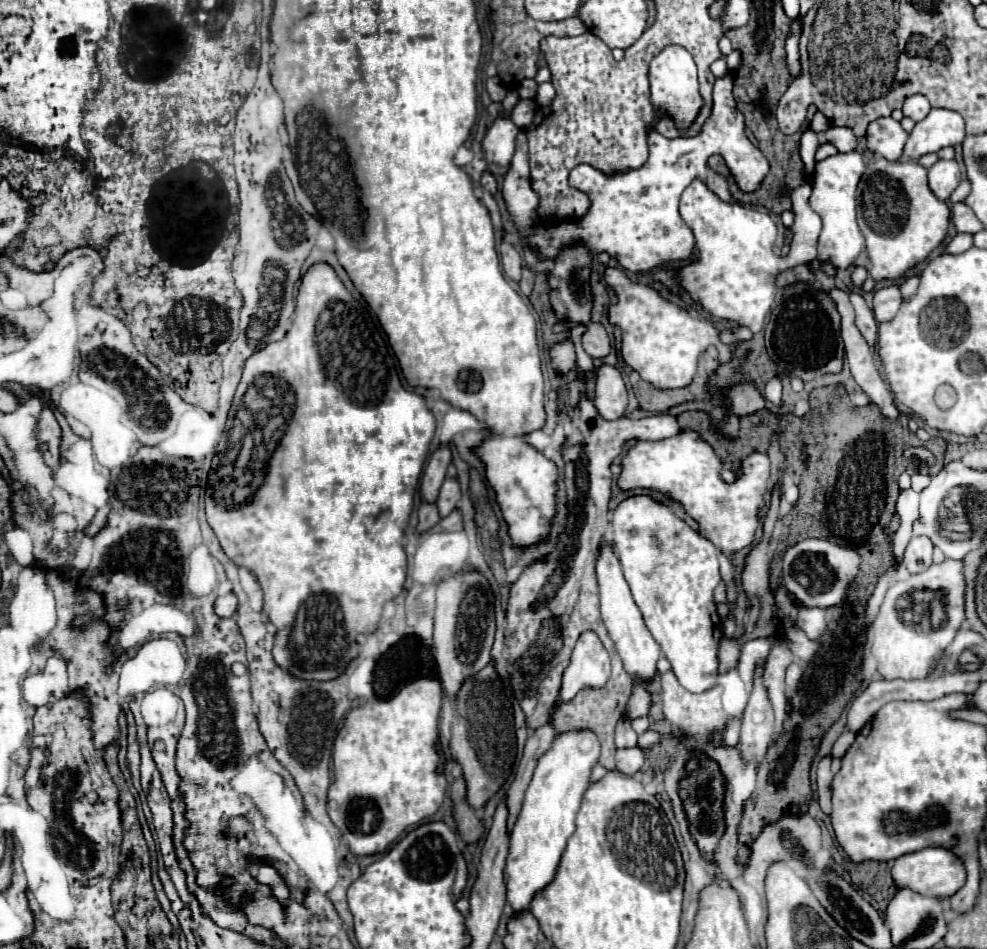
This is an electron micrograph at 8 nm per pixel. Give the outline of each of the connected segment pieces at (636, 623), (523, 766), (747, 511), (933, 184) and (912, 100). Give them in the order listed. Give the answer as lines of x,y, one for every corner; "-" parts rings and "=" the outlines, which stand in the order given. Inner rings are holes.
607,539
601,541
595,573
597,573
599,597
601,597
601,615
603,615
603,621
607,625
611,639
617,645
617,651
619,651
623,665
625,665
625,671
631,673
633,677
639,677
639,679
651,679
655,675
655,663
663,651
659,649
659,643
651,637
649,629
645,627
639,607
635,605
635,601
631,597
631,589
627,589
627,579
623,577
619,557
615,557
615,547
=
545,723
539,729
533,729
529,739
527,739
525,753
523,753
523,759
519,763
519,771
517,771
515,781
511,783
511,789
509,789
509,795
507,795
507,805
509,805
509,823
507,823
507,827
509,829
513,829
513,823
519,815
521,801
523,801
523,795
525,795
525,791
529,787
529,781
533,777
535,765
537,765
539,757
551,747
553,739
555,739
555,725
551,725
551,723
=
681,431
663,441
635,441
623,457
617,485
621,491
651,489
679,503
687,515
697,521
699,535
707,537
719,553
733,559
735,553
755,541
755,531
761,525
759,513
761,507
765,507
771,477
771,459
767,453
755,451
747,455
741,465
747,465
747,469
739,469
737,479
725,483
721,479
723,461
717,457
715,449
701,439
697,431
=
939,159
931,169
929,169
929,189
939,197
941,201
947,201
949,195
957,189
961,181
961,171
957,161
945,161
=
913,95
913,97
909,97
909,99
905,101
905,105
903,105
905,117
911,117
913,121
925,119
929,111
931,111
931,105
929,105
929,101
927,101
925,95

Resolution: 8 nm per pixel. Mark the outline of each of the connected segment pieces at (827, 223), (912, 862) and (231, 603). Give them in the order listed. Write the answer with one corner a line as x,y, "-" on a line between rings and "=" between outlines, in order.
857,151
837,153
815,165
815,183
813,183
813,193
809,203
823,221
817,253
819,253
819,259
831,259
837,269
851,267
857,255
865,247
865,237
861,235
861,229
855,219
855,191
863,175
863,169
865,169
863,157
=
925,847
915,853
907,853
899,857
891,869
891,875
897,883
897,887
909,887
921,895
929,897
951,897
955,891
959,891
967,881
967,871
961,857
955,857
951,849
945,847
=
227,593
223,597
217,597
215,613
219,617
233,617
235,611
237,611
237,597
235,597
235,593

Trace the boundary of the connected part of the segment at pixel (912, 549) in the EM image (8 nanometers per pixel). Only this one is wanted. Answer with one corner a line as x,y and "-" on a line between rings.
925,535
913,537
907,545
907,549
905,549
903,563
911,573
925,571
933,563
933,543
931,543
931,539
925,537

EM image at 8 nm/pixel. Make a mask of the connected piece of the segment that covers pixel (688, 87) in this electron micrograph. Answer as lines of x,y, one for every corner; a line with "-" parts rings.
667,45
659,55
653,57
649,65
649,85
651,85
651,105
657,115
667,115
675,121
679,129
689,129
699,117
705,101
699,93
697,65
691,53
679,45

